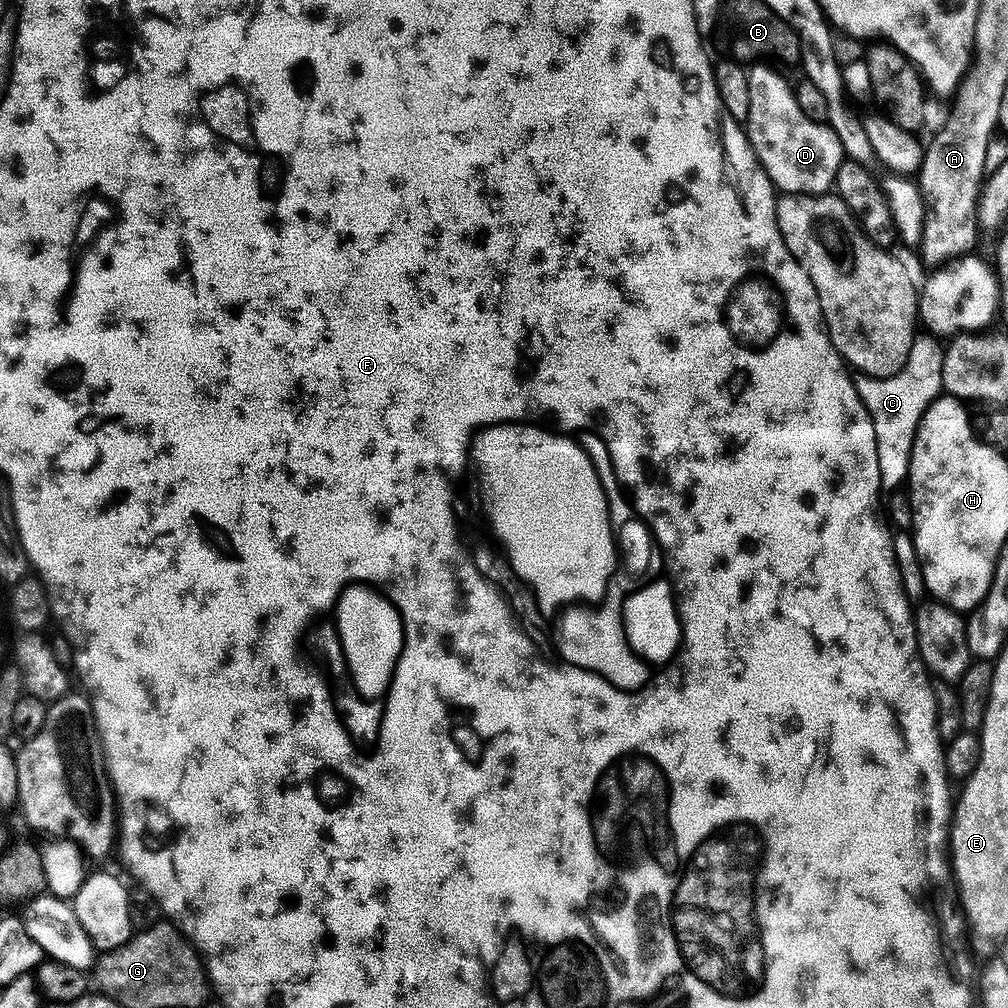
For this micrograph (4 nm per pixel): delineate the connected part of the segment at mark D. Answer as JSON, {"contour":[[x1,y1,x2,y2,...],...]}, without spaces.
{"contour":[[760,62,748,68,750,114,746,121,748,141,773,185,785,192,827,192,835,185,836,172,846,157,842,142,827,123,806,118,798,107,793,85,787,84,775,67]]}

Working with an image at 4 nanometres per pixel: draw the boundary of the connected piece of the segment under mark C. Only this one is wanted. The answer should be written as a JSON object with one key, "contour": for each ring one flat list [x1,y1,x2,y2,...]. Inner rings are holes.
{"contour":[[918,334,912,339,910,354,906,354,906,362,902,370,893,376,855,377,856,389,870,414,870,422,874,426,874,442,878,446,878,470,880,471,880,487,884,490,896,490,908,479,910,466,910,450,914,446,914,434,918,430,918,422,926,414,926,410,941,395,942,362,945,345,930,334]]}

